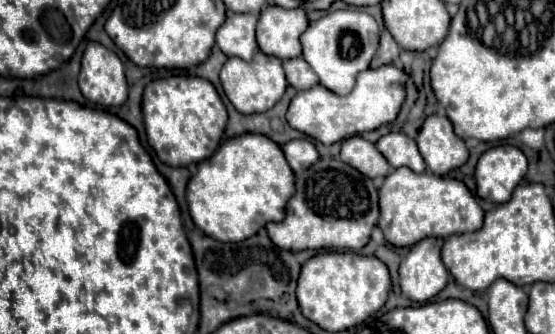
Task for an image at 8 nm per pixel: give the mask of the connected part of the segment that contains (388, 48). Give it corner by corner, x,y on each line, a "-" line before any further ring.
384,29
382,31
382,37
380,37
380,49
378,53
374,55
370,67
372,69
378,69
382,65
390,65
390,63
398,63
398,53
400,53
400,47
398,43
392,39
392,35

